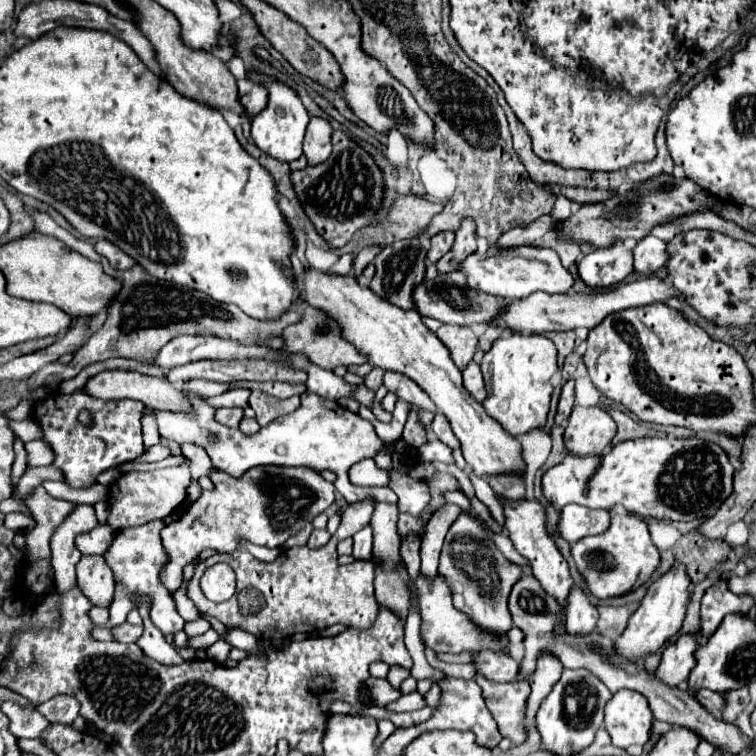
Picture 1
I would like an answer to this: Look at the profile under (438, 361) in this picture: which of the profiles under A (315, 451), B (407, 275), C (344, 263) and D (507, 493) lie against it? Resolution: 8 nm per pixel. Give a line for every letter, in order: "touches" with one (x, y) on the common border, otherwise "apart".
A: apart
B: touches (388, 300)
C: touches (339, 275)
D: touches (506, 474)

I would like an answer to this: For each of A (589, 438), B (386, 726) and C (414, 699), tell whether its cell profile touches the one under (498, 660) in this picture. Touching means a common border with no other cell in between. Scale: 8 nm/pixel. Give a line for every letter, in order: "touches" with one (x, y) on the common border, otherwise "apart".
A: apart
B: apart
C: apart

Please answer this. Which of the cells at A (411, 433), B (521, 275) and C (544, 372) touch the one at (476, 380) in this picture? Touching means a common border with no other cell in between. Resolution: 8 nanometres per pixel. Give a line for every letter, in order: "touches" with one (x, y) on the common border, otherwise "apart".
A: apart
B: apart
C: touches (483, 384)

